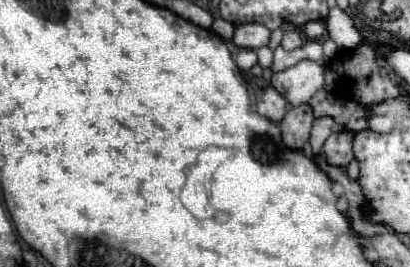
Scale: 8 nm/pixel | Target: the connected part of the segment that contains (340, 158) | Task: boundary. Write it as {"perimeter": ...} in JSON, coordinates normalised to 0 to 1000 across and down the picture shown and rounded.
{"perimeter":[[[817,494],[817,502],[807,502],[788,539],[788,577],[798,592],[798,614],[841,629],[861,599],[856,532],[861,532],[856,494]]]}

